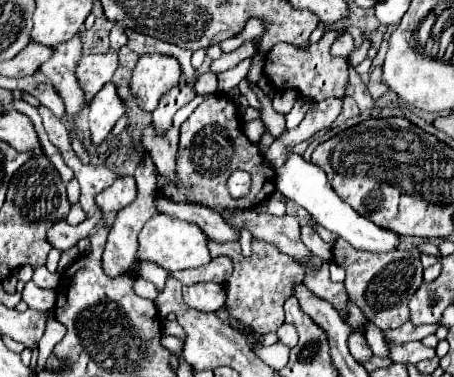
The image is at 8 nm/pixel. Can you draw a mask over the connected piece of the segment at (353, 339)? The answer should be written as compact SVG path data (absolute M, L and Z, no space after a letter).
M352 333L348 337L348 349L350 349L350 353L352 353L352 357L356 361L366 361L372 355L372 351L370 351L370 347L366 343L366 337L360 335L360 333Z

